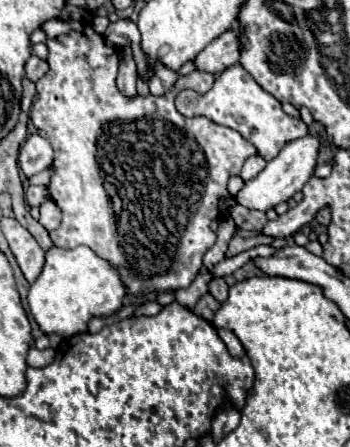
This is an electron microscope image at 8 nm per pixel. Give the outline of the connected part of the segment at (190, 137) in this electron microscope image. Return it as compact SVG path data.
M50 19L50 21L44 21L42 23L42 31L46 33L46 47L50 51L48 55L48 73L36 81L36 99L32 103L32 109L30 109L30 119L34 123L36 129L40 131L46 131L46 137L48 141L52 143L52 149L54 149L54 177L50 179L50 185L48 185L48 193L52 197L52 201L56 201L56 205L62 209L62 223L60 227L50 233L50 239L54 241L56 247L64 247L64 249L74 249L78 245L86 245L90 247L94 253L98 253L98 257L110 261L122 275L122 281L128 289L128 293L132 295L146 295L150 291L176 291L176 289L186 289L190 287L190 283L196 279L196 275L200 273L202 269L202 259L204 259L204 253L216 243L216 233L210 229L210 223L214 219L220 219L220 205L224 201L230 199L230 193L228 193L228 179L234 177L234 175L240 175L240 169L244 165L244 161L252 155L256 155L256 147L246 141L238 131L234 129L228 129L228 127L222 127L222 125L216 125L212 121L208 121L206 117L192 117L192 119L186 119L184 115L180 115L174 107L174 97L182 91L182 89L194 89L198 93L206 93L212 83L214 83L214 75L212 73L206 73L206 71L194 71L190 75L184 75L184 77L178 77L176 85L166 91L164 95L136 95L136 97L126 97L118 87L116 87L116 77L118 77L118 67L120 67L120 55L116 53L116 49L108 47L102 39L102 35L98 35L92 27L92 23L86 23L86 21L74 21L74 19L68 19L68 21L62 21L62 19Z

